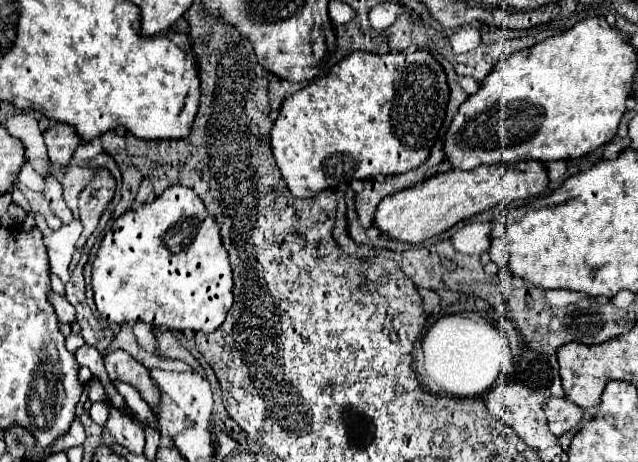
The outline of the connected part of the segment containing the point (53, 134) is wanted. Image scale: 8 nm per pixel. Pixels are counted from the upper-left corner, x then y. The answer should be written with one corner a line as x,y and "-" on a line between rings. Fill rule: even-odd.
55,123
45,133
45,145
49,151
49,161
57,163
61,167
69,165
75,149
81,145
81,137
71,125

